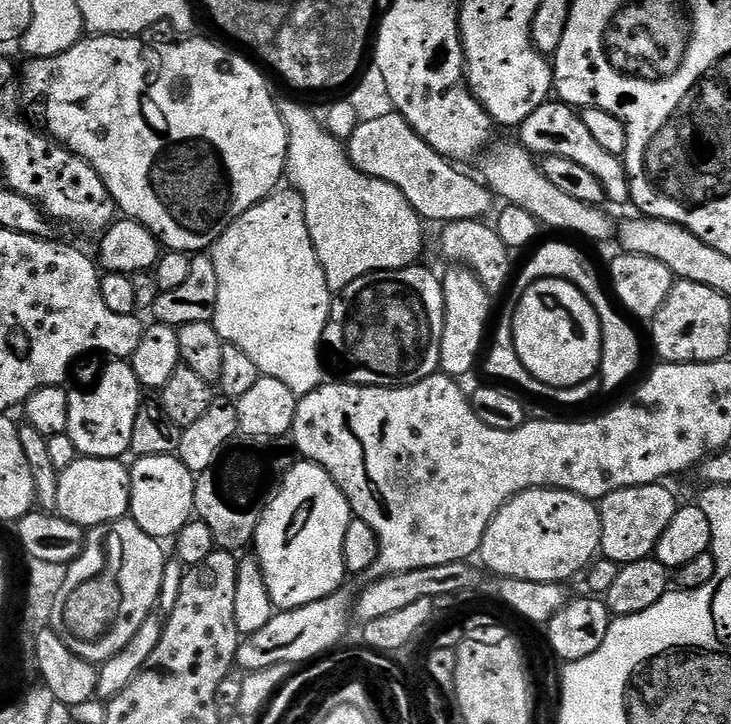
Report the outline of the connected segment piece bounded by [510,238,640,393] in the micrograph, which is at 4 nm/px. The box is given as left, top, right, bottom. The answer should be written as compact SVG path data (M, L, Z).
M556 239L560 240L552 240L549 244L544 245L541 243L531 253L533 256L525 262L524 269L521 272L519 269L515 273L514 283L511 285L510 292L513 292L513 297L519 298L524 295L526 289L539 280L565 280L573 284L591 302L600 319L600 333L602 334L602 346L604 349L600 355L598 379L605 393L607 391L612 392L615 388L622 387L639 370L640 336L632 329L633 321L614 303L605 281L604 284L600 281L600 276L596 273L596 268L592 265L591 258L582 249L575 248L572 244L567 244L564 241L567 239Z

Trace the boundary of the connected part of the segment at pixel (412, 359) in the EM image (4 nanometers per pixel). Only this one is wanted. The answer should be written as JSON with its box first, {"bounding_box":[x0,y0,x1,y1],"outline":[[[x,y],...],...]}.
{"bounding_box":[323,266,446,388],"outline":[[[413,266],[411,268],[399,268],[393,272],[371,272],[346,286],[338,293],[332,302],[332,313],[328,319],[328,325],[324,331],[323,351],[332,355],[332,364],[341,372],[343,379],[350,384],[369,384],[375,388],[401,388],[407,384],[416,384],[422,378],[437,375],[440,367],[440,343],[442,342],[442,330],[444,329],[444,313],[446,290],[440,285],[440,280],[428,268]]]}

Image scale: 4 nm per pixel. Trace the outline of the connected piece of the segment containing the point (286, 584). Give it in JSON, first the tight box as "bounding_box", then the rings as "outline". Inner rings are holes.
{"bounding_box":[254,459,354,610],"outline":[[[301,459],[299,462],[293,463],[291,470],[289,470],[284,476],[276,495],[273,496],[272,500],[269,502],[267,510],[262,514],[254,541],[254,555],[256,559],[260,561],[262,574],[266,578],[266,590],[270,590],[272,604],[277,610],[301,608],[310,602],[318,602],[322,598],[331,596],[334,592],[341,591],[343,584],[340,583],[346,579],[344,555],[342,554],[342,541],[346,538],[346,526],[350,526],[352,519],[354,519],[352,515],[352,507],[348,504],[348,499],[342,494],[342,490],[338,490],[334,478],[330,478],[330,474],[326,474],[326,470],[322,470],[322,466],[312,464],[306,459]]]}

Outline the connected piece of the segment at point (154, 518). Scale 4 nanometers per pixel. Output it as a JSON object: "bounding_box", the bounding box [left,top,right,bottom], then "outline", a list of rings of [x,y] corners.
{"bounding_box":[130,455,196,542],"outline":[[[179,455],[170,456],[141,456],[130,468],[132,478],[132,493],[130,494],[130,518],[146,534],[154,539],[167,542],[171,541],[193,519],[196,510],[196,476],[182,461]]]}

